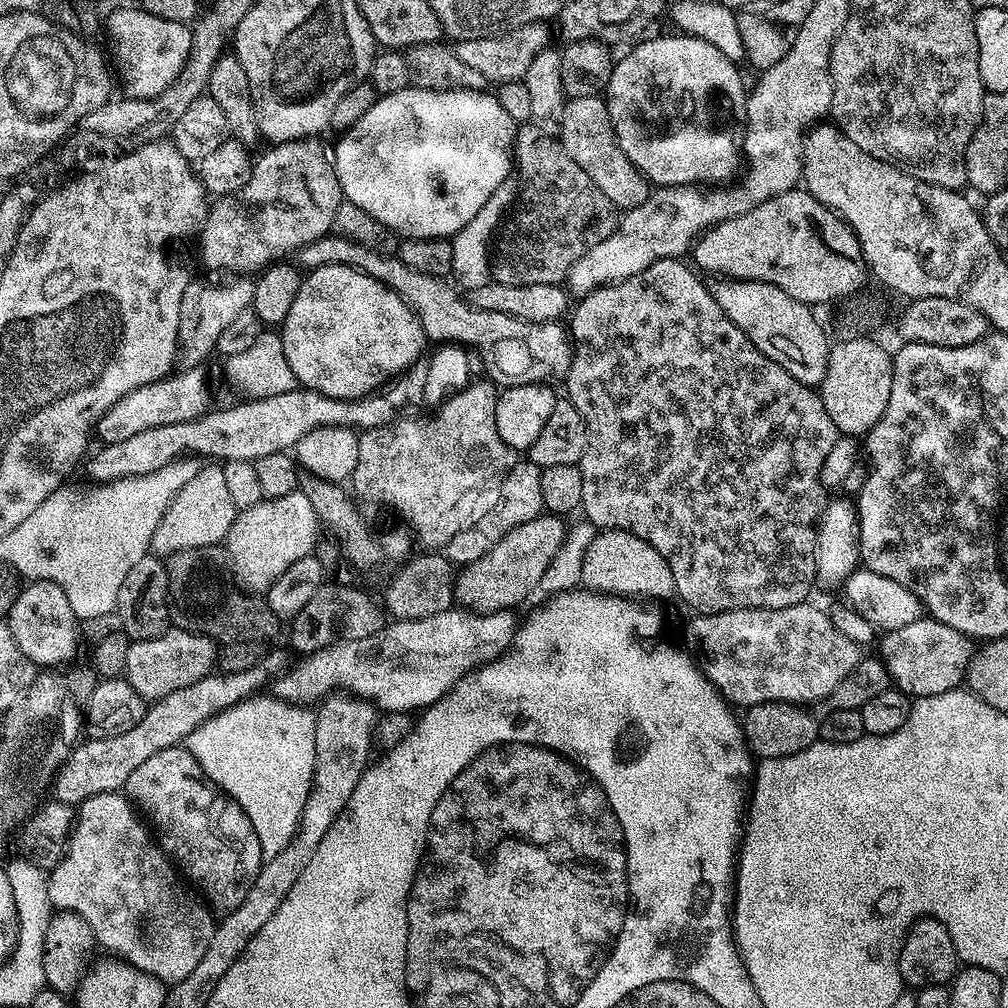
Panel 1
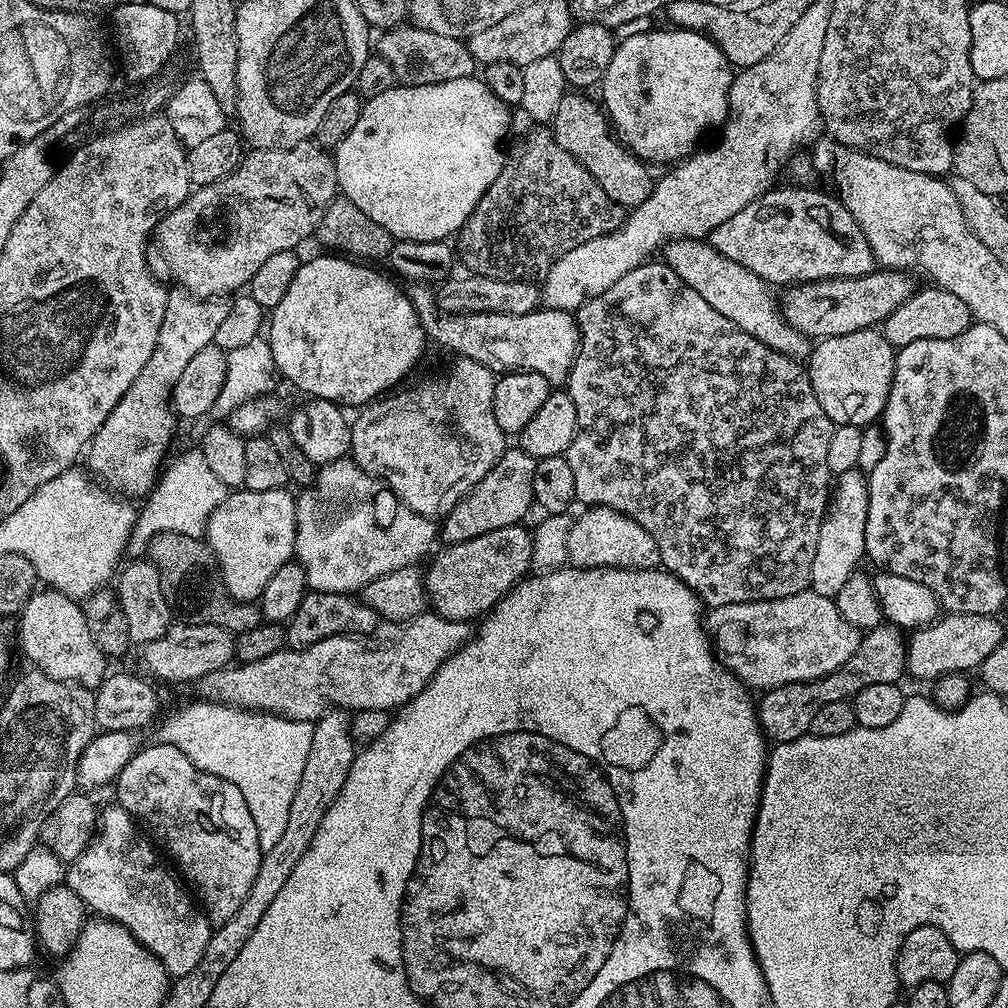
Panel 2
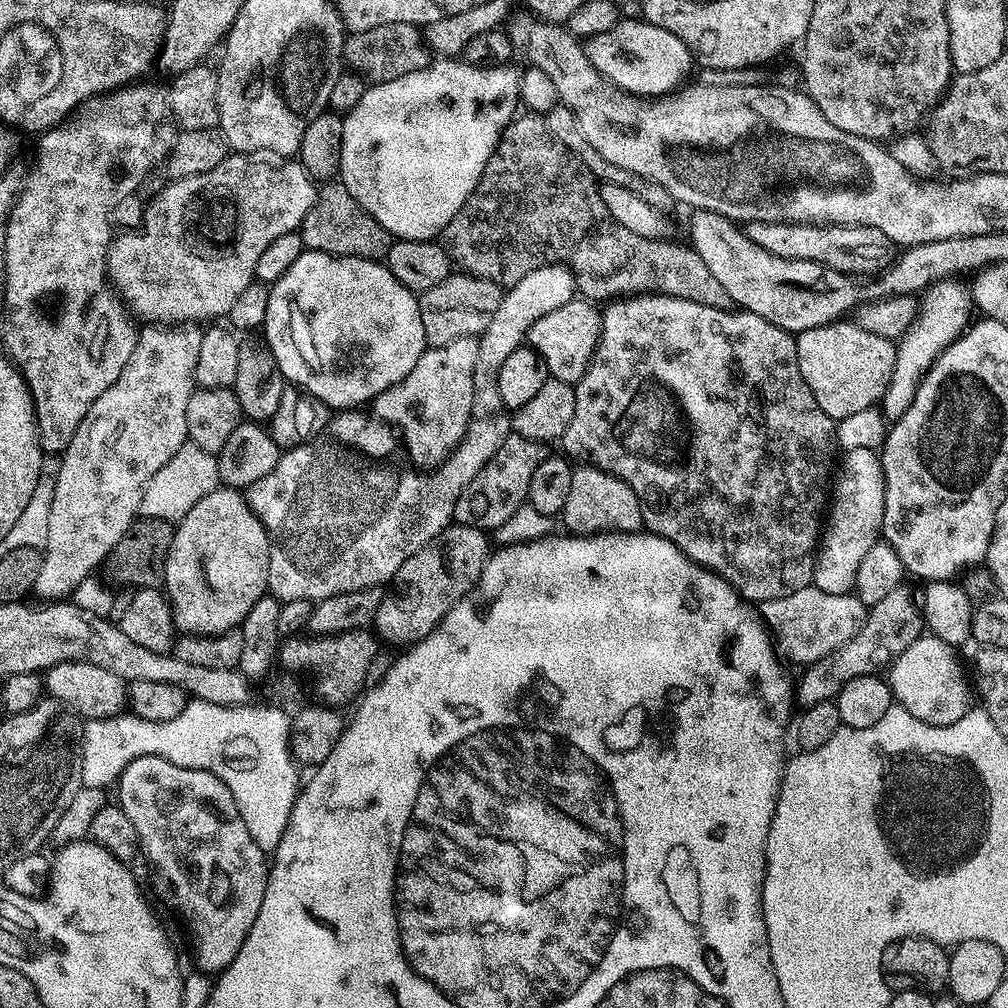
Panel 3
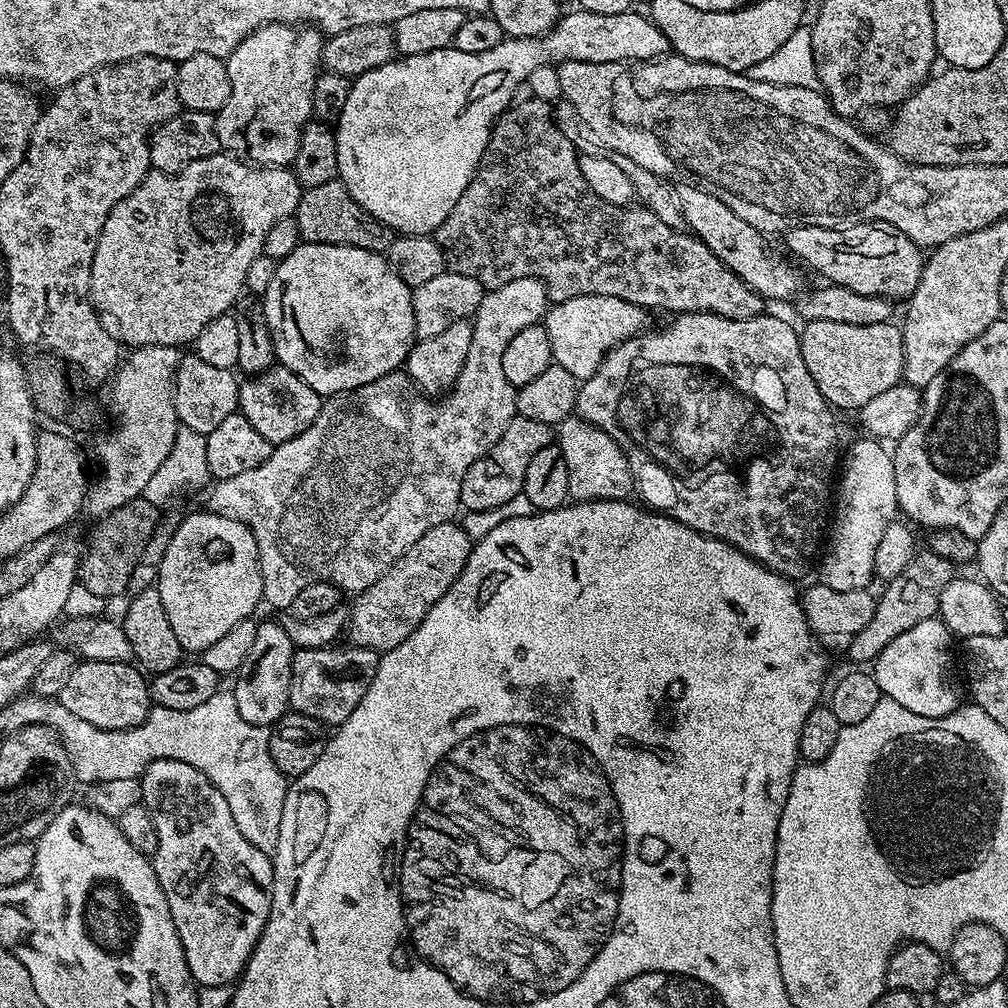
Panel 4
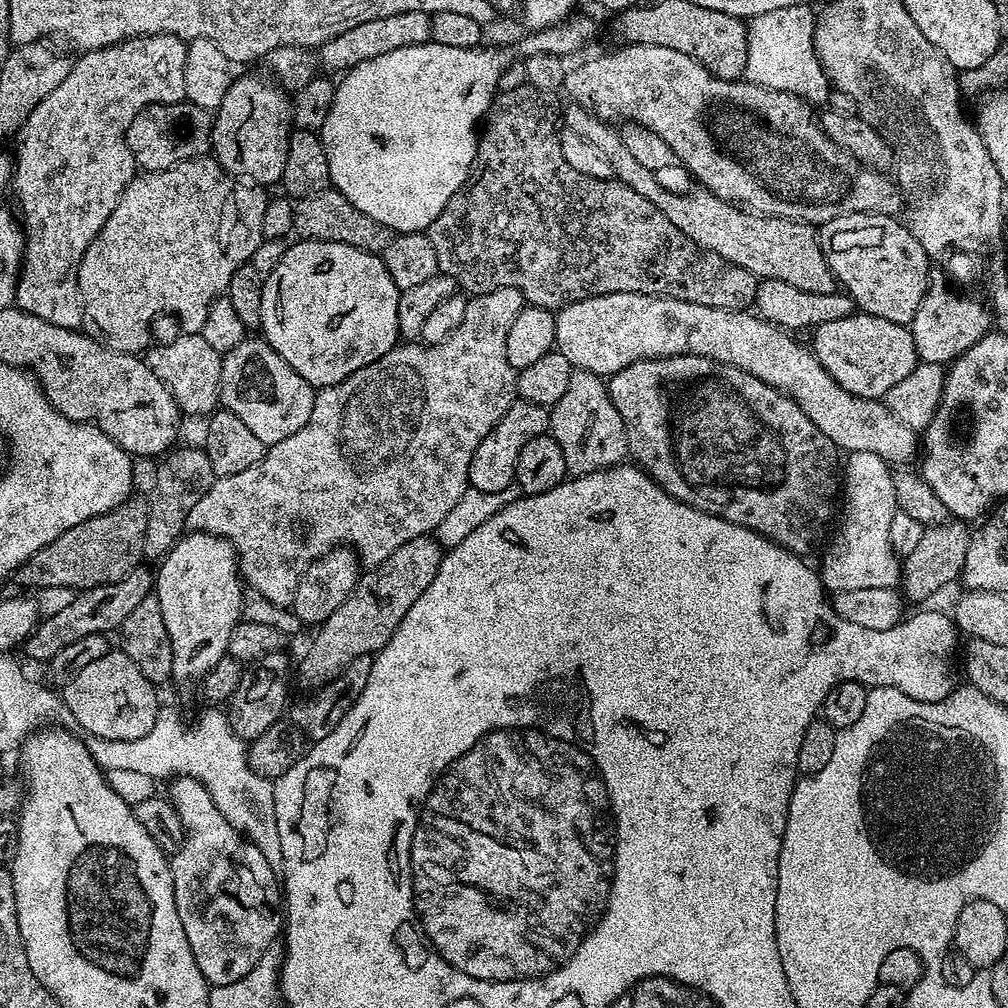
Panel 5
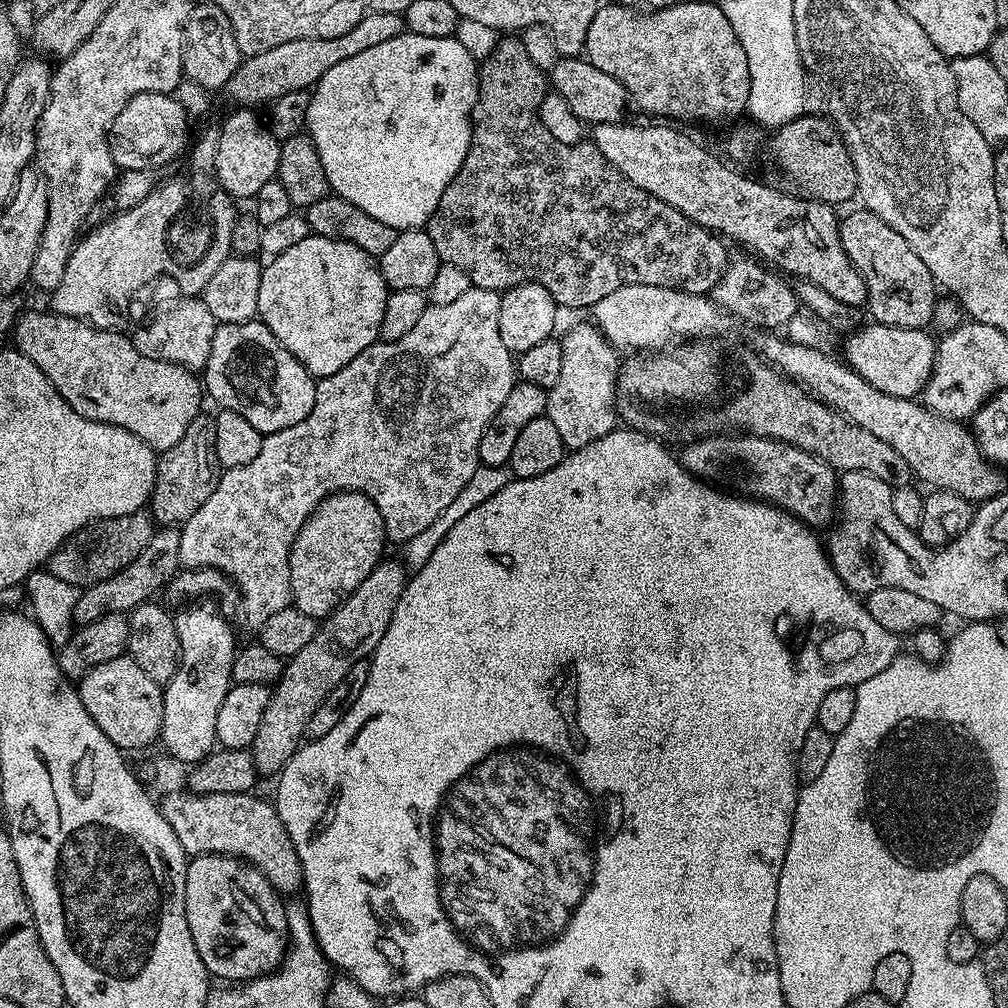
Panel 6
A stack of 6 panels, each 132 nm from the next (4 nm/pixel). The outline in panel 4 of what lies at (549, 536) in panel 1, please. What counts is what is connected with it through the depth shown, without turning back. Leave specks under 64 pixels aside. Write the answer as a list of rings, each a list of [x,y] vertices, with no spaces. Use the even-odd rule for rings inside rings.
[[[456,522],[439,524],[426,530],[406,554],[402,554],[365,592],[359,593],[350,604],[350,619],[347,631],[352,632],[351,643],[357,648],[373,648],[377,654],[394,650],[426,618],[430,606],[441,600],[450,590],[466,566],[472,553],[474,541],[463,526]]]

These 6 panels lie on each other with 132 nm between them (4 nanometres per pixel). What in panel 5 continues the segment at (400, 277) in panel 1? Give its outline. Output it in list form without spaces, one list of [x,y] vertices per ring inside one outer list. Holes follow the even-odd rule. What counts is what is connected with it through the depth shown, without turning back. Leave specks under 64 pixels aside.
[[[619,292],[618,294],[602,294],[594,298],[586,298],[582,302],[574,302],[567,304],[566,307],[559,309],[555,313],[556,318],[556,347],[555,351],[566,354],[566,358],[572,363],[573,369],[582,372],[592,372],[595,376],[605,378],[612,377],[615,372],[622,370],[626,366],[630,366],[639,360],[658,360],[662,356],[701,356],[702,358],[710,358],[718,361],[719,364],[729,364],[738,370],[742,370],[746,374],[750,374],[754,378],[758,378],[762,382],[766,382],[772,388],[778,389],[782,394],[790,397],[800,409],[806,414],[806,418],[810,418],[810,422],[814,422],[814,426],[818,426],[818,430],[822,430],[822,434],[826,434],[826,438],[830,438],[830,442],[836,445],[837,449],[843,450],[845,453],[850,452],[869,452],[870,454],[878,454],[880,459],[892,466],[908,466],[908,464],[917,459],[918,456],[918,432],[917,429],[906,426],[902,422],[898,422],[898,418],[894,418],[894,414],[889,412],[888,405],[880,400],[871,400],[870,398],[862,398],[850,394],[846,390],[842,390],[842,386],[838,386],[838,382],[834,382],[834,378],[830,378],[830,374],[826,374],[826,370],[818,362],[815,352],[811,347],[799,344],[796,340],[791,340],[787,331],[781,330],[774,324],[768,323],[767,320],[759,315],[753,314],[748,310],[729,310],[726,308],[715,308],[714,306],[698,306],[694,302],[682,302],[675,300],[669,296],[647,296],[646,294],[634,294],[633,292]]]

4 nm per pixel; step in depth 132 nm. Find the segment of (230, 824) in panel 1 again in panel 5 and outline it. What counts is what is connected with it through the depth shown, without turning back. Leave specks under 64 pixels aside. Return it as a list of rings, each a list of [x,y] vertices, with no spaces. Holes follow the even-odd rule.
[[[178,776],[171,784],[170,799],[180,819],[182,839],[171,853],[170,863],[174,878],[174,902],[178,906],[182,930],[186,930],[186,942],[190,942],[194,962],[198,962],[198,970],[202,970],[209,985],[238,982],[238,978],[254,970],[262,954],[266,954],[268,947],[277,943],[281,935],[284,923],[281,881],[277,872],[270,870],[270,862],[266,862],[262,850],[258,850],[256,844],[251,844],[240,835],[240,831],[230,826],[230,822],[226,822],[202,782],[189,776]]]

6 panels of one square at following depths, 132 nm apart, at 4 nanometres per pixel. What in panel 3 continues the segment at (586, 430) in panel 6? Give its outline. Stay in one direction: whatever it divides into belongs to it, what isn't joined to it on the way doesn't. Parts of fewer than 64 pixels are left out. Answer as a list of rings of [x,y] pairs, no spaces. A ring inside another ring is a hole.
[[[591,466],[573,467],[570,478],[570,494],[566,497],[566,506],[562,521],[569,533],[574,536],[599,536],[601,533],[638,532],[645,527],[644,506],[630,490],[626,482]]]

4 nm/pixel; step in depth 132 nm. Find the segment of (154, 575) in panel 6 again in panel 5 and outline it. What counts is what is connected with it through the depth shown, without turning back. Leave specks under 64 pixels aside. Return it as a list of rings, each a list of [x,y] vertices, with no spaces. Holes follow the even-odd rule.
[[[147,566],[130,570],[130,574],[126,574],[126,578],[118,582],[77,591],[74,602],[58,610],[58,614],[50,614],[37,623],[24,641],[22,652],[32,660],[47,662],[54,658],[54,654],[58,654],[58,650],[66,650],[66,646],[78,642],[78,638],[86,638],[86,634],[115,633],[122,626],[122,622],[126,622],[130,613],[142,603],[142,598],[153,595],[153,592],[154,572]]]

